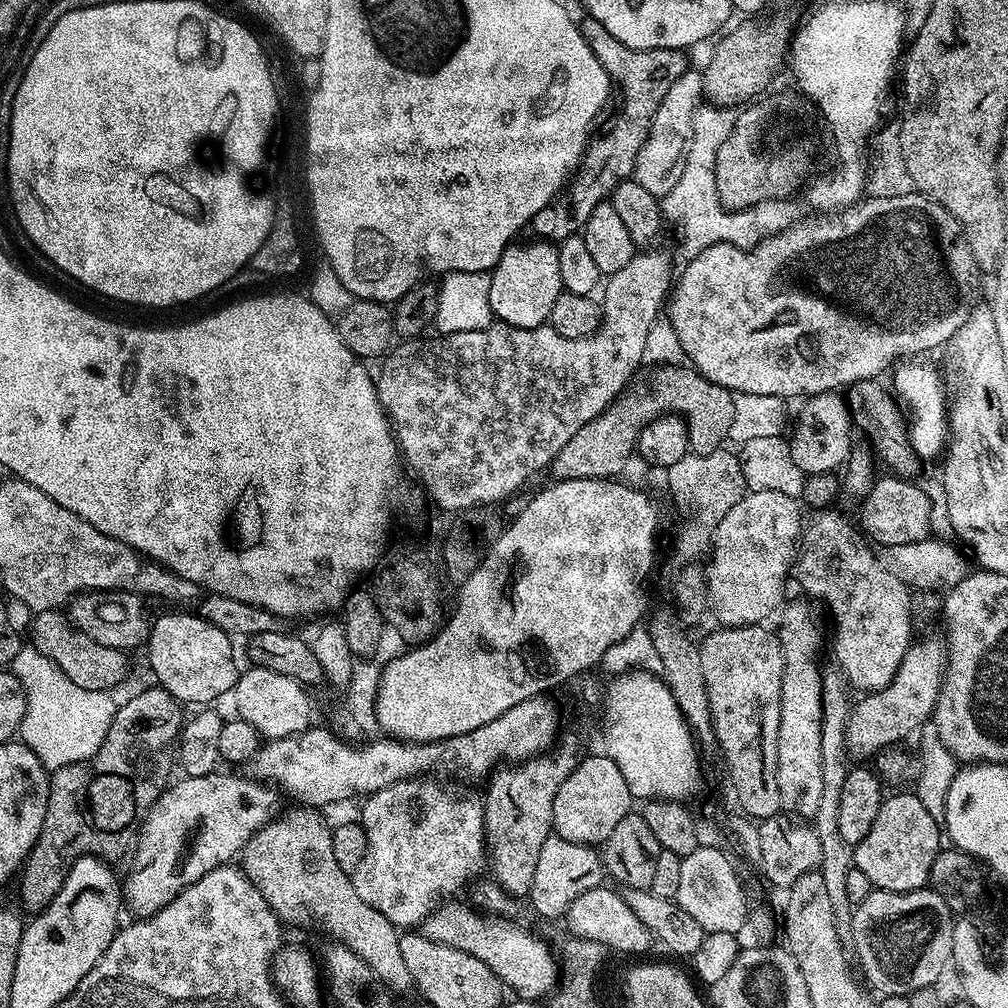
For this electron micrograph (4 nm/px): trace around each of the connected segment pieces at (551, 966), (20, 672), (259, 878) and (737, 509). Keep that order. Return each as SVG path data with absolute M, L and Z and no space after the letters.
M468 902L444 907L437 907L424 919L423 936L442 946L454 946L454 950L466 950L466 954L474 954L474 958L490 966L505 989L513 988L516 991L513 993L521 1000L539 1001L540 996L547 997L557 987L558 956L553 945L551 948L542 937L527 932L522 925L515 924L515 919L485 915Z
M23 645L12 659L10 670L19 678L27 698L18 733L21 743L39 758L43 764L61 763L63 760L84 759L92 757L105 740L106 732L115 723L117 703L113 702L108 692L87 690L75 685L65 672L48 656L42 654L35 645Z
M308 806L293 807L293 812L285 811L277 815L276 819L268 824L263 824L253 836L244 844L244 849L238 857L239 867L242 869L249 882L259 890L262 898L268 903L281 921L287 920L313 920L321 924L329 932L331 939L338 944L344 944L374 970L374 974L393 993L412 992L414 985L410 978L410 970L406 970L406 962L402 958L402 950L398 950L401 933L396 925L386 918L374 906L366 906L362 898L358 898L358 890L354 890L351 875L334 858L332 846L332 828L324 825L319 811Z
M758 490L757 492L749 491L747 495L741 498L740 502L734 503L730 510L726 511L725 516L716 521L716 529L713 532L710 563L712 562L712 569L707 569L706 575L708 577L708 595L710 597L711 611L716 611L716 616L720 619L721 625L730 628L741 628L747 624L764 624L767 621L767 616L775 610L776 607L781 607L780 602L784 598L784 587L788 584L788 575L793 575L794 565L798 559L798 549L802 543L802 520L800 524L800 512L802 513L802 504L799 499L790 497L787 494L778 493L776 490Z

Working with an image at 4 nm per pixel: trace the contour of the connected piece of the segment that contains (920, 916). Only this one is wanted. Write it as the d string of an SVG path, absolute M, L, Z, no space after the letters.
M925 886L916 892L881 892L873 890L867 898L860 904L855 905L852 913L852 948L854 956L860 959L859 971L864 971L863 979L866 981L869 989L875 990L880 996L906 996L910 995L914 990L922 990L923 988L931 988L937 982L936 979L944 972L944 967L949 967L952 958L952 939L954 938L954 913L948 901L944 899L939 891L933 890L931 887Z

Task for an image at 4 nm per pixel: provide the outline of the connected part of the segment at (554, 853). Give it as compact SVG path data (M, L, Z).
M553 834L546 838L546 842L542 842L538 866L534 870L534 880L527 899L532 900L532 908L538 915L563 917L570 902L574 902L578 894L586 894L586 890L601 887L603 880L600 879L605 879L605 876L601 853L595 847L566 842L566 838Z

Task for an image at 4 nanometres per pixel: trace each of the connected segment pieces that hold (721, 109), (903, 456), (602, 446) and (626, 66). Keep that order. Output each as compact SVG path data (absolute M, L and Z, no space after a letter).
M704 106L696 118L695 139L708 140L705 148L693 147L688 153L688 161L682 170L682 178L674 185L674 190L662 198L665 221L680 227L680 244L688 251L689 257L702 254L715 244L733 244L742 249L752 248L767 238L792 227L791 203L783 200L763 200L755 208L725 208L716 185L716 152L731 134L738 119L737 113L728 106Z
M868 379L856 382L848 386L845 393L845 404L848 407L849 416L855 429L870 429L870 441L873 451L877 454L879 461L889 467L893 475L904 479L913 479L922 467L922 461L913 451L911 440L908 437L907 419L901 405L893 396L882 392L879 383Z
M660 366L652 376L652 388L645 392L625 391L598 418L586 422L562 450L554 457L550 465L551 479L573 480L574 478L598 478L610 480L623 477L628 459L636 452L636 443L640 432L651 420L659 416L673 415L683 419L688 428L688 446L696 455L713 454L725 447L729 439L728 423L734 418L733 393L727 388L710 382L691 367Z
M591 18L585 21L582 24L584 37L608 69L608 74L614 79L618 89L620 113L616 116L616 124L610 125L604 133L601 131L591 141L584 163L567 191L542 210L538 210L538 214L534 214L530 225L530 232L533 232L531 235L549 242L561 242L583 233L590 214L594 214L594 206L605 203L611 197L612 191L632 176L638 162L638 150L642 150L650 134L650 122L654 122L654 114L662 98L666 98L670 86L674 86L674 82L678 82L678 78L682 78L682 74L690 68L687 58L684 57L687 55L681 49L634 50L630 46L622 46L618 38L614 38L604 29L602 22Z

